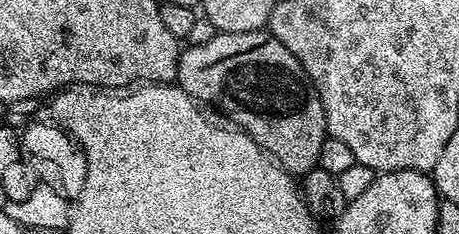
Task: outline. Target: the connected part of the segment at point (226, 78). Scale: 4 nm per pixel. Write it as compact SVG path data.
M263 31L249 33L218 33L205 44L187 45L180 50L179 64L175 74L177 86L190 98L200 104L212 103L231 115L239 115L233 120L234 126L244 131L259 148L293 177L302 177L306 171L317 166L321 145L328 139L327 118L319 95L311 85L301 61L281 45L281 41L265 38Z

